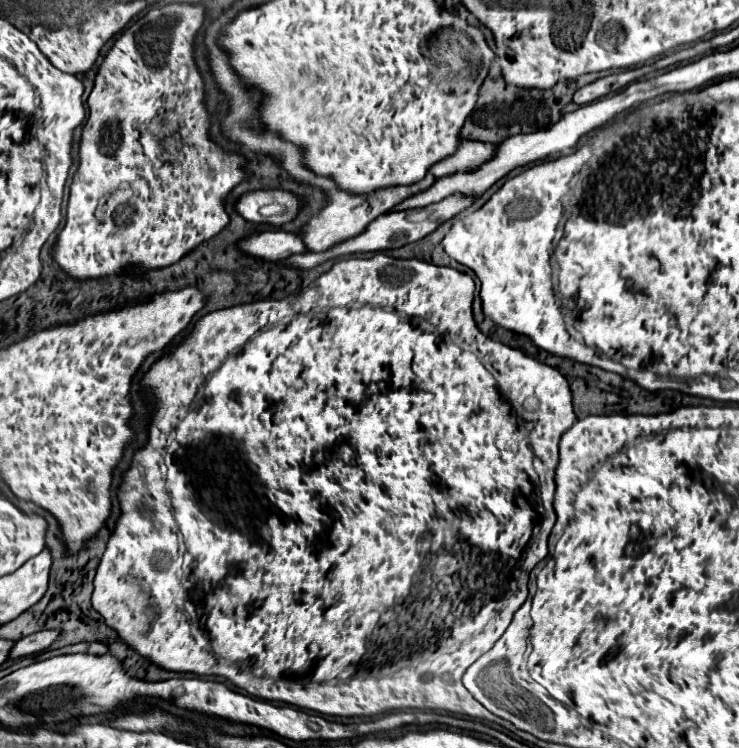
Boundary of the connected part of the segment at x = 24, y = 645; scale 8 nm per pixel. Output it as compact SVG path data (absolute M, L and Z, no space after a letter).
M40 630L36 634L30 634L22 640L18 640L12 648L10 658L20 658L20 656L28 656L28 654L38 654L46 648L50 648L50 644L58 638L56 630Z

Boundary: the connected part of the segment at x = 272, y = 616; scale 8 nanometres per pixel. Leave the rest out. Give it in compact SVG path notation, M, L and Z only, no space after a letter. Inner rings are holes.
M380 252L372 258L340 260L330 272L312 282L306 292L316 292L316 300L312 300L312 304L322 308L312 308L306 314L297 314L294 310L297 294L292 294L281 300L256 300L202 316L194 324L192 332L172 352L156 360L140 380L148 410L152 412L152 422L146 444L136 452L144 452L144 448L148 448L148 452L156 456L156 438L166 440L166 454L162 460L170 460L174 464L170 472L176 470L176 478L172 474L166 488L158 460L134 460L136 452L130 468L122 474L122 484L118 488L120 518L116 520L106 552L100 560L92 594L92 606L104 616L106 624L114 628L140 656L146 656L164 670L222 676L254 698L264 698L268 702L286 702L324 716L376 716L388 710L406 708L444 710L506 726L508 722L486 710L466 690L462 674L505 632L512 614L528 597L530 570L548 554L548 538L556 521L554 476L559 462L560 438L576 422L576 414L572 406L572 390L556 368L546 366L516 348L495 342L478 330L472 316L474 290L476 284L466 272L436 266L418 258L398 260ZM162 400L170 400L170 404L164 406ZM527 422L534 422L534 430L526 430ZM170 496L170 506L194 504L194 508L186 510L188 516L174 512L176 524L172 520L172 512L168 512ZM178 532L182 534L186 552L180 544ZM280 680L294 680L298 688L278 688L278 684L282 684Z

